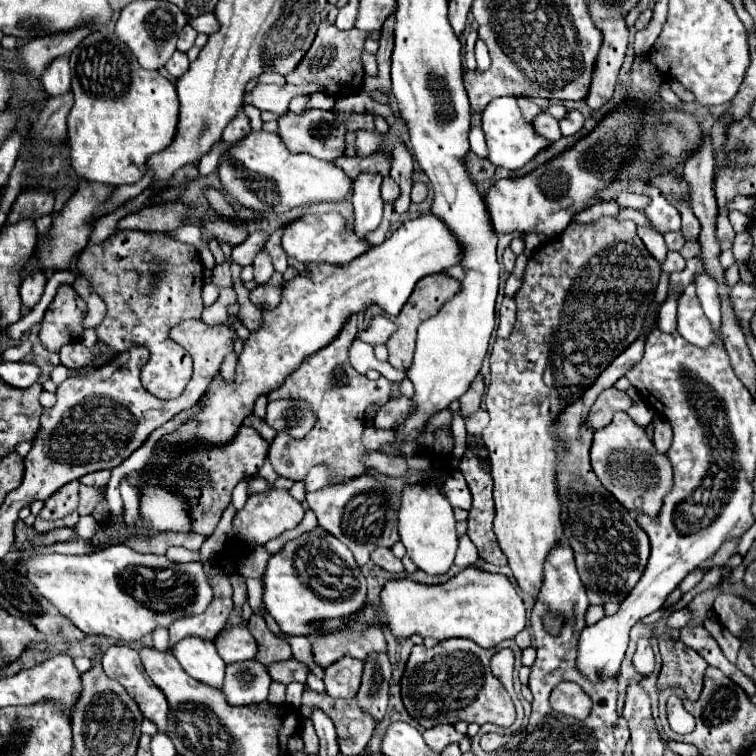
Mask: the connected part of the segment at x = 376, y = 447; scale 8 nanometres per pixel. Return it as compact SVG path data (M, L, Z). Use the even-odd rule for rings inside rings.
M367 427L363 433L363 445L369 451L381 451L381 447L385 443L393 441L393 431L385 431L385 429L375 429L375 427Z

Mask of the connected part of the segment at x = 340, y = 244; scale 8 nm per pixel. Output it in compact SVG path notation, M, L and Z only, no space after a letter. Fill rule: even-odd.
M325 213L325 215L305 215L299 221L287 225L283 233L283 249L289 257L295 257L301 263L319 261L331 265L347 265L355 257L371 249L371 243L359 239L351 229L347 229L347 221L339 213Z

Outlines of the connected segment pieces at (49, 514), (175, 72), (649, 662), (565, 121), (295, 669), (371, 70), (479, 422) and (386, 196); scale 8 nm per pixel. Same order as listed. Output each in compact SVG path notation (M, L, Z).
M73 481L65 487L59 489L59 493L51 495L49 499L44 502L44 506L39 513L39 517L45 520L57 520L61 519L75 511L79 501L79 483Z
M175 51L173 57L167 61L165 69L167 69L175 79L179 79L179 77L189 69L189 59L187 59L187 55L181 53L181 51Z
M641 637L639 641L637 641L637 651L635 651L635 655L633 655L633 667L635 667L635 671L639 673L639 675L649 675L651 671L653 671L653 667L655 667L655 657L653 657L653 649L651 649L651 643L649 643L649 639L645 639L645 637Z
M569 111L559 123L561 123L561 131L563 131L563 135L565 137L569 137L569 135L575 135L575 133L579 133L581 129L583 129L583 115L579 113L579 111Z
M287 659L287 661L271 663L267 667L267 673L269 673L269 677L273 677L273 681L279 681L283 685L289 685L293 681L305 683L307 673L309 673L309 667L303 665L303 663L299 663L297 659Z
M363 51L361 59L362 59L365 75L376 76L378 73L376 58L373 57L371 53L367 53L367 51Z
M479 409L475 415L465 417L467 433L469 433L471 437L475 437L475 439L481 439L481 433L483 433L483 429L487 427L487 421L489 421L489 417L487 417L487 411L485 411L485 409Z
M385 177L385 179L383 179L381 197L383 197L385 203L393 203L393 201L399 197L399 185L395 185L395 181L393 181L391 177Z

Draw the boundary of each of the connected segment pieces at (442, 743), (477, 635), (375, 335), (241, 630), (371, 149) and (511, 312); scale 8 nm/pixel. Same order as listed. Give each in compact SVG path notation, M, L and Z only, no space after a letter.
M437 725L437 727L427 729L427 731L423 733L425 743L427 743L435 753L441 753L441 751L443 751L447 745L451 745L451 743L459 743L462 737L465 737L465 735L457 733L453 725Z
M475 567L463 569L457 577L449 579L443 585L421 585L411 579L393 579L381 591L381 605L391 625L391 631L397 639L411 637L413 633L421 637L433 637L437 641L451 639L451 637L465 637L483 649L491 649L491 647L497 647L505 639L513 639L519 631L525 629L525 623L527 623L525 605L521 597L517 595L513 583L505 575L493 575Z
M375 317L370 322L369 329L359 333L359 339L369 345L385 345L390 334L397 331L397 325L387 317Z
M243 625L219 631L215 639L215 647L227 665L249 661L249 659L255 659L257 655L257 641L249 633L249 629Z
M357 131L357 155L359 157L367 157L371 153L375 153L383 143L383 137L377 133L369 133L369 131Z
M505 297L499 309L499 327L497 337L509 337L515 325L515 301L511 297Z

